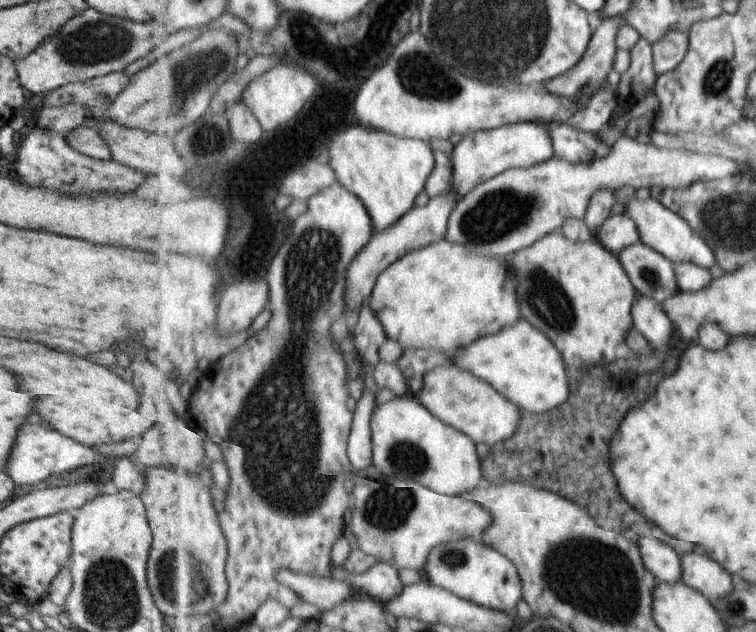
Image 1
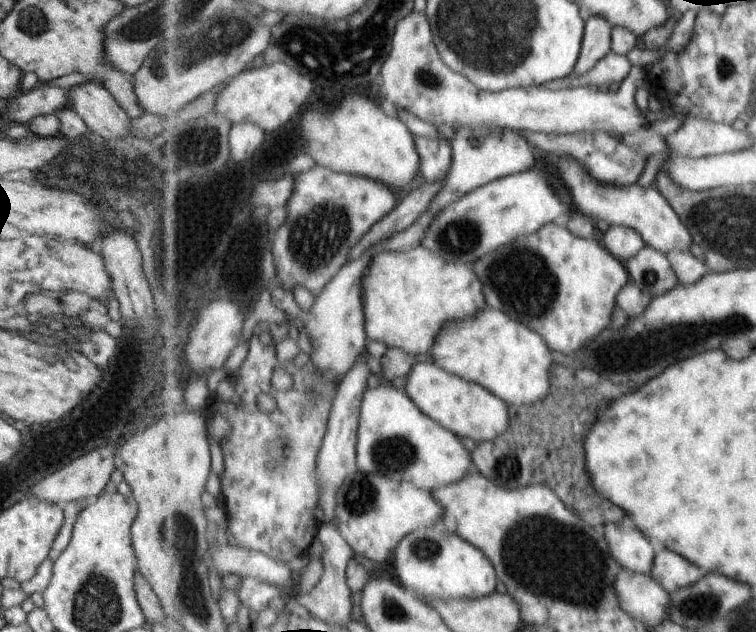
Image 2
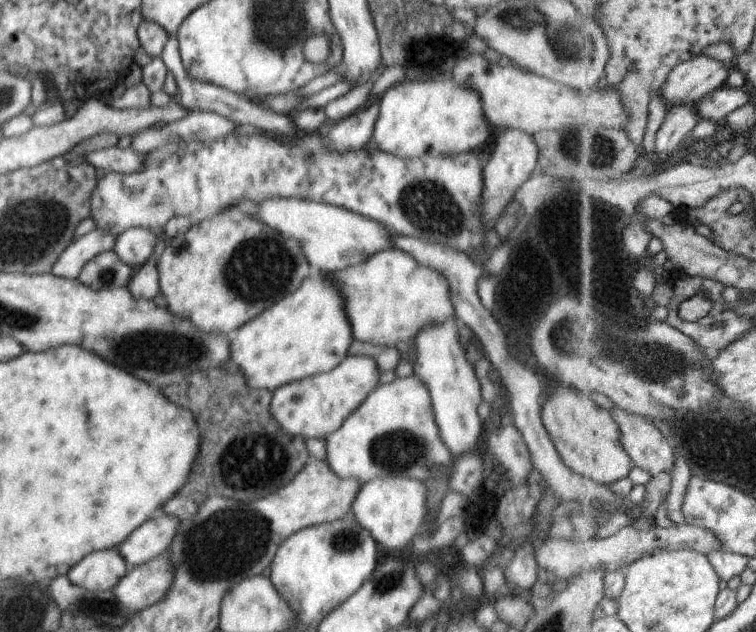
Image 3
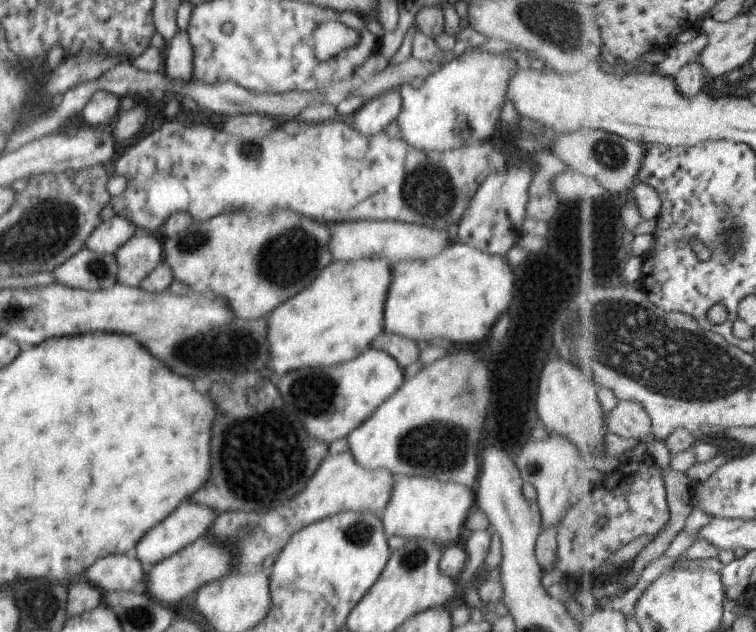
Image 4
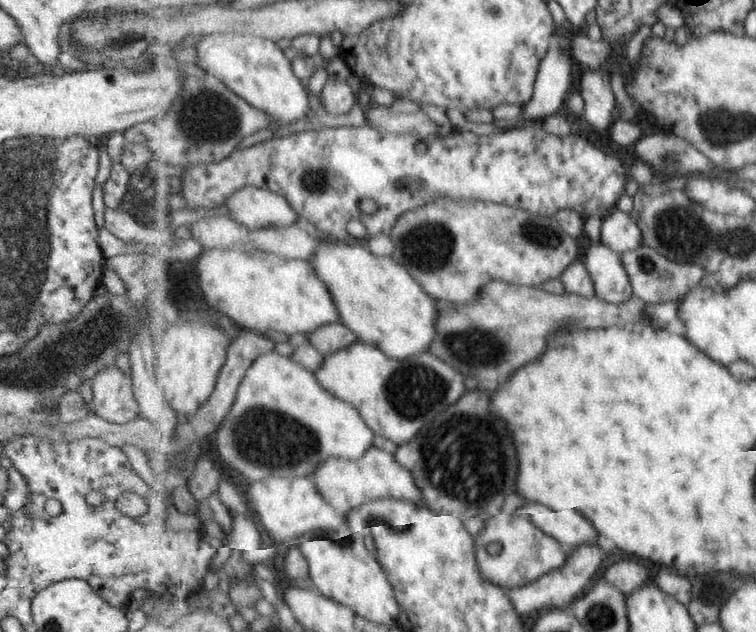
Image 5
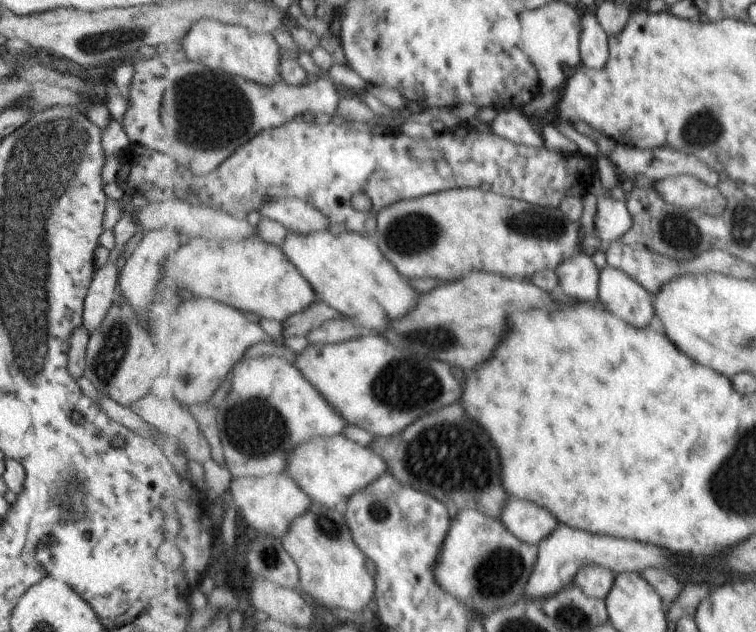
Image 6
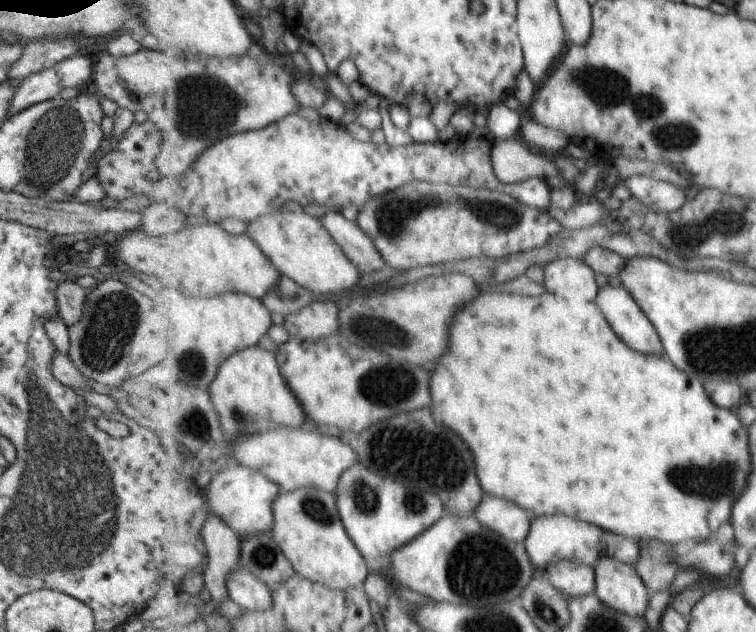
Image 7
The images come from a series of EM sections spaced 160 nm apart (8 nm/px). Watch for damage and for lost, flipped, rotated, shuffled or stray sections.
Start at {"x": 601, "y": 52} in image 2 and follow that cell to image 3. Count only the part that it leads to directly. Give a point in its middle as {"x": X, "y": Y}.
{"x": 195, "y": 97}

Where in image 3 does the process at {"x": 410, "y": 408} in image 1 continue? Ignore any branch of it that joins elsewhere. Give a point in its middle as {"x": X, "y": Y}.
{"x": 391, "y": 434}

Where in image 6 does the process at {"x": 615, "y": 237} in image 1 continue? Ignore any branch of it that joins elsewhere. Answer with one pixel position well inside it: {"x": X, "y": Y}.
{"x": 622, "y": 295}

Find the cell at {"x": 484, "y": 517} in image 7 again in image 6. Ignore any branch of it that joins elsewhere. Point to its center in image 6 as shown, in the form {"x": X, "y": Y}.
{"x": 528, "y": 522}

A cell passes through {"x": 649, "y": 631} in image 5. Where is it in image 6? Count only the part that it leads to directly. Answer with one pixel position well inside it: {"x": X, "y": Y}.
{"x": 637, "y": 610}

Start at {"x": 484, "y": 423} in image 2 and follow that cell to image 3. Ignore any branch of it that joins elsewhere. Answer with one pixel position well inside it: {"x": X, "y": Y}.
{"x": 314, "y": 407}

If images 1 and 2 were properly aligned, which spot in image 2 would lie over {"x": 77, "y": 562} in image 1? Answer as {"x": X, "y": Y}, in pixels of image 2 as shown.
{"x": 67, "y": 560}

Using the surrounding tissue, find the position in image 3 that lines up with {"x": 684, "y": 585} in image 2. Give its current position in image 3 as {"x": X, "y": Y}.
{"x": 71, "y": 585}

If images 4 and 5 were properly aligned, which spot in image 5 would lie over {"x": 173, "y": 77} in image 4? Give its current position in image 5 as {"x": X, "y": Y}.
{"x": 572, "y": 79}

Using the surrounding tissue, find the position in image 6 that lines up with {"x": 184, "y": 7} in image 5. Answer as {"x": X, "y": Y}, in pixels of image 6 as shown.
{"x": 194, "y": 5}

